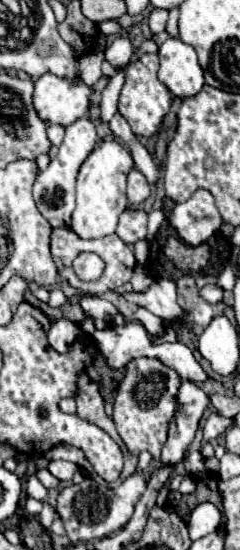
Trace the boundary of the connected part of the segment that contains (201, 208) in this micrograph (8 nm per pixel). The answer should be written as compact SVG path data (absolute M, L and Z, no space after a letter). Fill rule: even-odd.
M195 191L185 203L177 203L171 211L173 227L179 237L189 245L201 245L213 237L221 227L221 215L215 207L215 199L209 191Z

